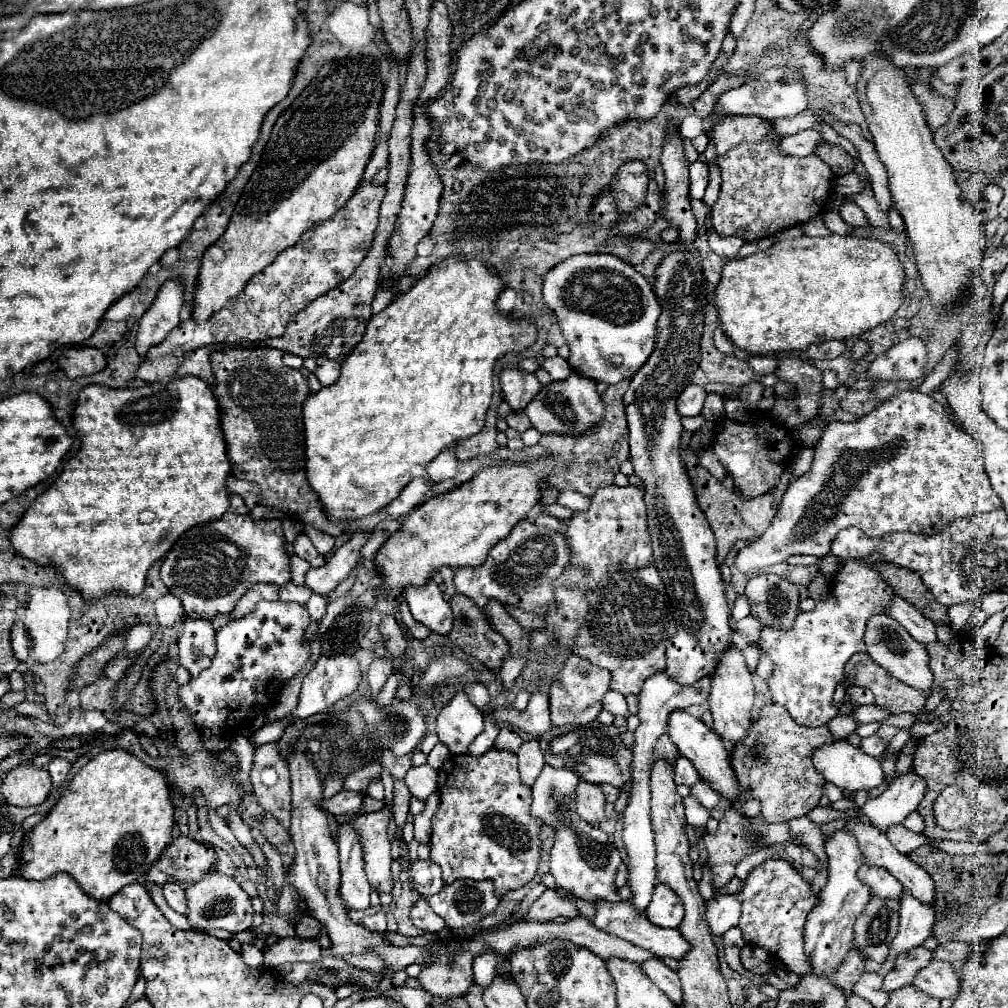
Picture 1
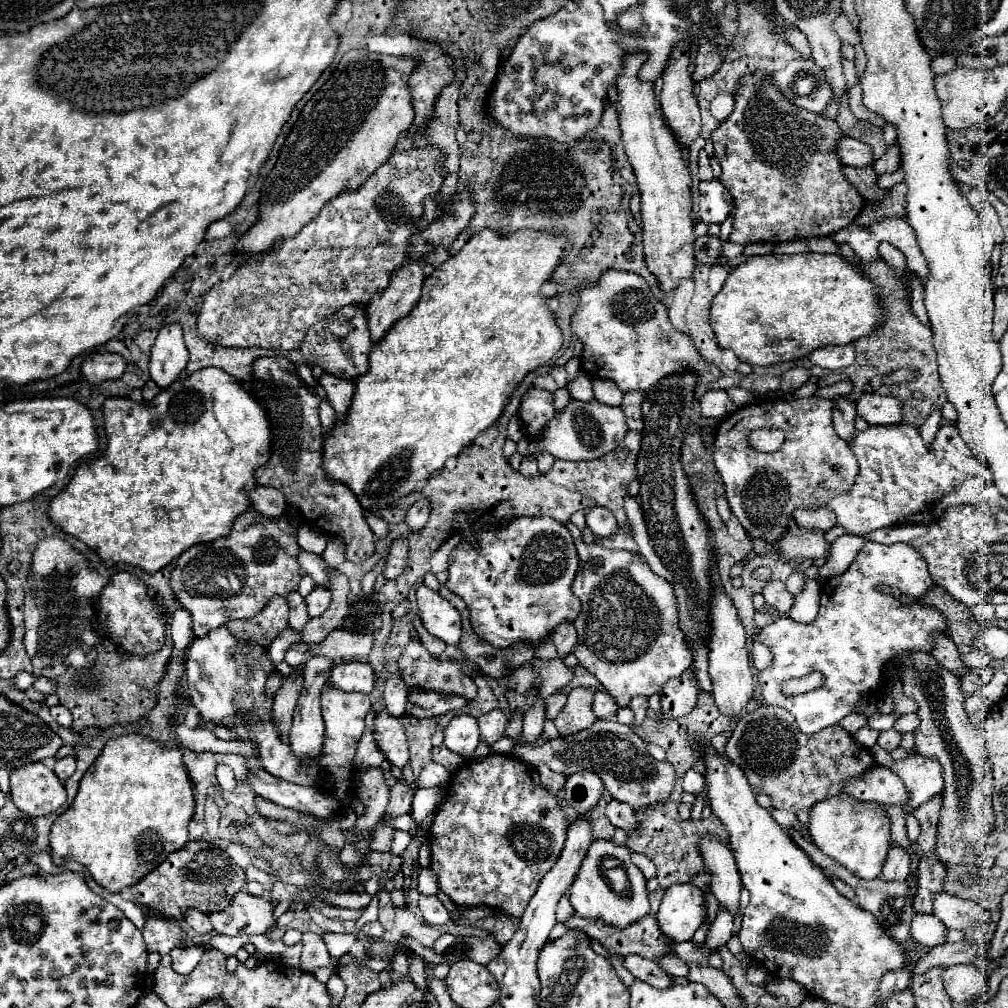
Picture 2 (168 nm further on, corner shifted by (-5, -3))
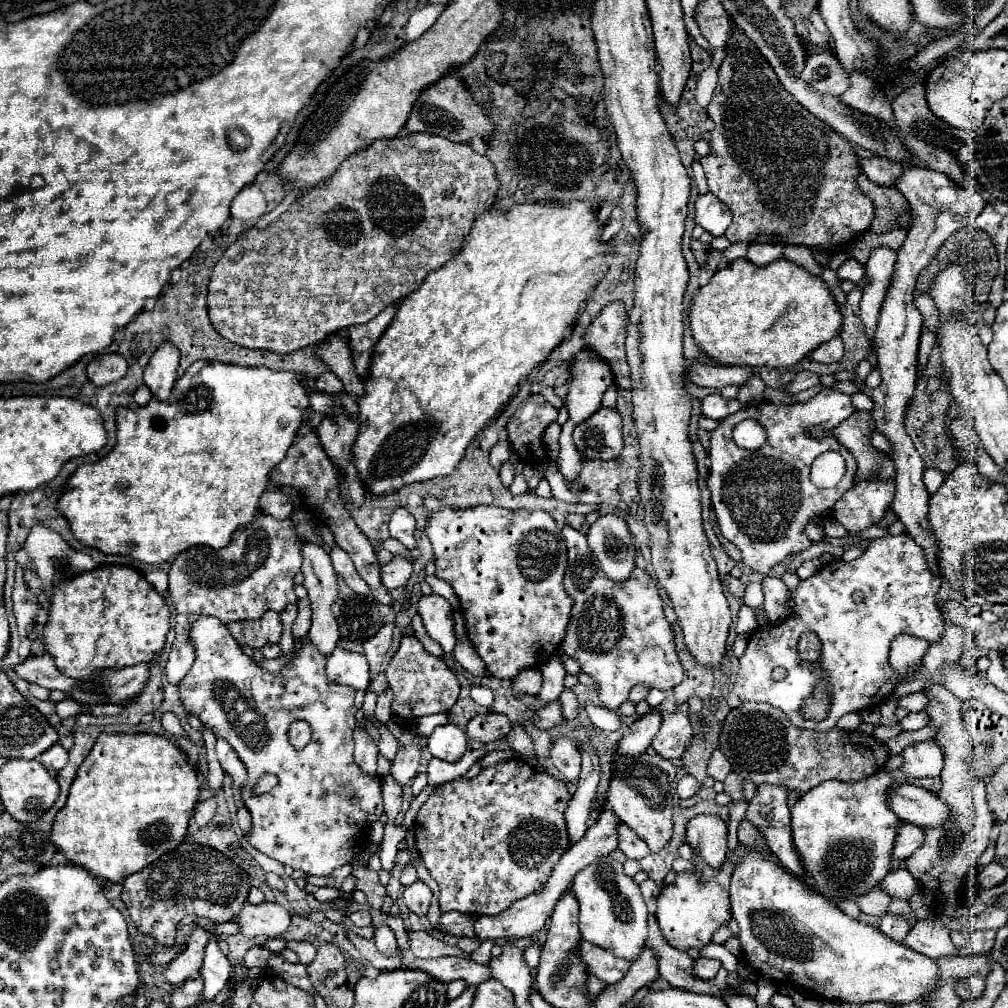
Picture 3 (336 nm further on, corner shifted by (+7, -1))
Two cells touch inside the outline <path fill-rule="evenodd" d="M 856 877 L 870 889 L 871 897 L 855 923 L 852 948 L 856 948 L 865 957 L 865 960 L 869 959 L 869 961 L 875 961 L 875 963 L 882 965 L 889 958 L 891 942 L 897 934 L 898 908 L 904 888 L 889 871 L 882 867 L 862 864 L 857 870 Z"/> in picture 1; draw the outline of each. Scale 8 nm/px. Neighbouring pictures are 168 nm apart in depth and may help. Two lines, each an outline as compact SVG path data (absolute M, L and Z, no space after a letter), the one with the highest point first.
M862 864L856 877L870 889L873 898L897 899L904 893L901 883L882 867Z
M869 898L865 910L854 926L852 948L865 957L882 965L889 958L891 942L898 930L900 898Z

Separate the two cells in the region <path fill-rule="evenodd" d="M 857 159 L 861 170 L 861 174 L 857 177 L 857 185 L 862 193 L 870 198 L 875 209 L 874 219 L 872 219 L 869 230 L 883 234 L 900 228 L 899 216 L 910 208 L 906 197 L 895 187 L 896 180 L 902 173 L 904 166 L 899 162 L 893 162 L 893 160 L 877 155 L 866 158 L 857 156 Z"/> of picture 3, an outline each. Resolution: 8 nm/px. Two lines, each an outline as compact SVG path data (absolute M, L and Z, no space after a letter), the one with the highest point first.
M857 156L858 165L862 174L875 184L895 187L898 176L902 173L903 165L883 156Z
M862 173L857 177L857 185L870 198L875 209L869 230L883 234L900 228L899 216L910 208L902 192L896 187L875 184Z

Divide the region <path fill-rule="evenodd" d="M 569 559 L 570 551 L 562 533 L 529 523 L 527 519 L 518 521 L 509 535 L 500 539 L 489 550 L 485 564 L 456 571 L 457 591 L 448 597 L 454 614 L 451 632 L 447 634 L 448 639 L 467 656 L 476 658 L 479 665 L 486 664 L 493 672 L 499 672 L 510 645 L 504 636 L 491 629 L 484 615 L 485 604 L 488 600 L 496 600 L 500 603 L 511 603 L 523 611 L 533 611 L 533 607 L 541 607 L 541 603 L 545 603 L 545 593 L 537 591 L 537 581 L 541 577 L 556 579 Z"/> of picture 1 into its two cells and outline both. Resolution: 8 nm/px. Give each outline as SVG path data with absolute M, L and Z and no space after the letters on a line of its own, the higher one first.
M522 519L515 524L509 535L489 550L485 564L456 571L455 584L457 591L473 599L479 608L483 609L488 600L496 600L511 603L523 611L533 611L533 607L541 607L541 603L545 603L545 593L537 591L537 581L541 577L556 579L569 559L570 551L562 533Z
M456 591L448 599L454 614L451 632L447 634L448 639L454 647L462 650L467 656L476 658L479 665L486 664L489 668L492 668L493 672L499 672L510 648L507 640L504 639L504 636L491 629L484 615L484 610L479 608L473 602L473 599L463 595L460 591Z

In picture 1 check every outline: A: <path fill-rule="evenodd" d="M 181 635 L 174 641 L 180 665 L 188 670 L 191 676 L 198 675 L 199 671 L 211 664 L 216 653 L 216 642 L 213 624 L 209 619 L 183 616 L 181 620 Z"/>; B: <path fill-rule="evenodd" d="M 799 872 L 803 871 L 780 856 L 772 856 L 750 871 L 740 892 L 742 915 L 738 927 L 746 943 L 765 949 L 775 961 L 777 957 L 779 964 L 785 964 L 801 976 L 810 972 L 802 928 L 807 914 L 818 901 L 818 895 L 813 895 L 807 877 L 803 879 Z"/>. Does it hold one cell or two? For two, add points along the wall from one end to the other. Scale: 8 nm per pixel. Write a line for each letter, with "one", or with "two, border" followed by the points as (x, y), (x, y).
A: one
B: one

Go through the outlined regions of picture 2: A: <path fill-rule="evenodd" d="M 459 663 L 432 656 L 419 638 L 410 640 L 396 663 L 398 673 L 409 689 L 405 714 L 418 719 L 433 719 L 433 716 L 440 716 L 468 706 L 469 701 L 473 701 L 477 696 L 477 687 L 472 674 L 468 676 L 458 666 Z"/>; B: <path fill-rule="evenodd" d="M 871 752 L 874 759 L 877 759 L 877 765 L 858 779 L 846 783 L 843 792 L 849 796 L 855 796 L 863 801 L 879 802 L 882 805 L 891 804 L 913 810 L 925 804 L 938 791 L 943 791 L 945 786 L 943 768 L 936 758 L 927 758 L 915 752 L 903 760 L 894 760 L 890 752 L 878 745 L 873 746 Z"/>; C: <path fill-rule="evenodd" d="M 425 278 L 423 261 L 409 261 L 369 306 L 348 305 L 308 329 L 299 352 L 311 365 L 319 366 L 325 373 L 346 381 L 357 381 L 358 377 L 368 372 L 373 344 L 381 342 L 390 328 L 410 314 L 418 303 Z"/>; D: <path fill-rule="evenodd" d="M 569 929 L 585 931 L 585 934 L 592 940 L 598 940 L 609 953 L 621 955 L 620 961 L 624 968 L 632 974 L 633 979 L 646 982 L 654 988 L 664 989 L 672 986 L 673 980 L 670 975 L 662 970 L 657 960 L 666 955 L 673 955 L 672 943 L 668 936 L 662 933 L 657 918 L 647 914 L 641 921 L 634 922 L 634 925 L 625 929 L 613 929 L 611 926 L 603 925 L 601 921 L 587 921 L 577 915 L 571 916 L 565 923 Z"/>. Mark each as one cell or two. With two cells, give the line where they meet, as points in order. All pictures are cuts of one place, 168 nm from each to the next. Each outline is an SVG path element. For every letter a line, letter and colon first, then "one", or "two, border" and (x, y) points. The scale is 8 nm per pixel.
A: two, border (409, 689), (411, 687), (419, 687), (449, 695), (460, 695), (469, 700)
B: two, border (877, 765), (888, 767), (903, 783), (908, 793), (907, 807)
C: two, border (366, 307), (365, 320), (370, 340), (373, 343)
D: two, border (621, 956), (627, 953), (635, 953), (638, 956), (656, 961)

